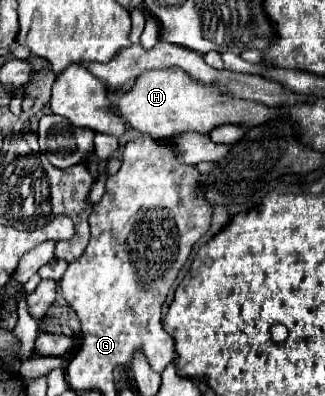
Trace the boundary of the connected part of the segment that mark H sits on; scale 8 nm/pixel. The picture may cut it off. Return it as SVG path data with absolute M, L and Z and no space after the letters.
M167 68L143 72L135 80L133 88L121 96L117 114L125 120L127 126L141 134L155 136L157 140L173 140L183 132L211 132L221 124L257 126L267 118L277 116L279 110L269 110L261 104L227 96L225 92L217 92L217 88L205 88L191 76L185 76L185 72L181 72L179 68Z

